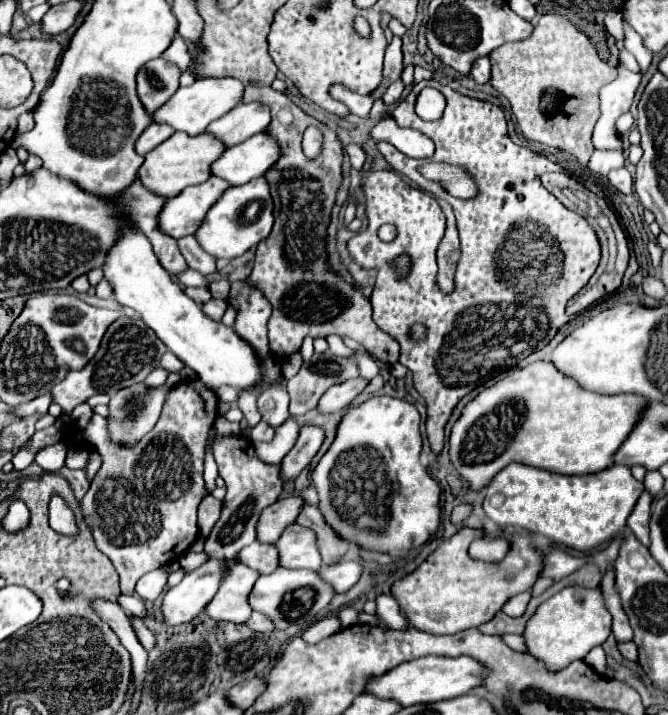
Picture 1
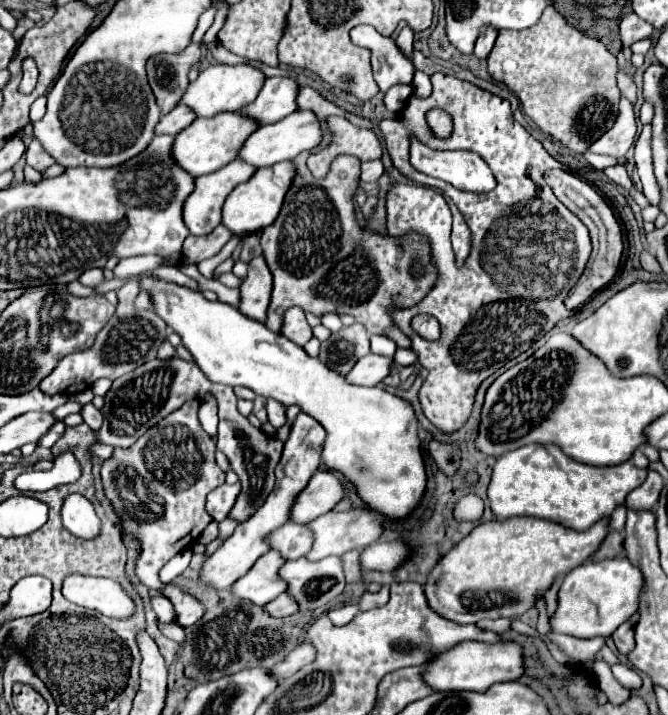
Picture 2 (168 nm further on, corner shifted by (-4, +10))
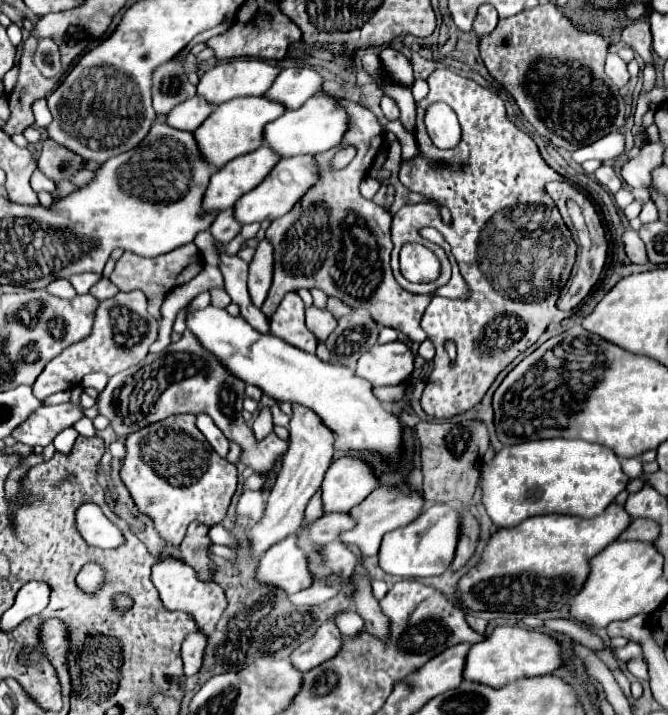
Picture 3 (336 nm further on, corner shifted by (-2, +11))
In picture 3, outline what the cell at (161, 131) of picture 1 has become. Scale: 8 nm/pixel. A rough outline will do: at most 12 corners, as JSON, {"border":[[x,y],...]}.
{"border":[[199,96],[165,116],[171,128],[193,132],[213,110]]}

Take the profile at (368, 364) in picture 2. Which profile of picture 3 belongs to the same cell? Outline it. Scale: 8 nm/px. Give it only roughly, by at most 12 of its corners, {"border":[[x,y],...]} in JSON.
{"border":[[403,342],[375,344],[357,362],[357,376],[395,386],[413,370]]}

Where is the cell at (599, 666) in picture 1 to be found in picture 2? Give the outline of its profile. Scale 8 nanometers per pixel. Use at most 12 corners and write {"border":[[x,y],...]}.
{"border":[[617,663],[611,667],[623,687],[635,691],[641,677],[633,669]]}

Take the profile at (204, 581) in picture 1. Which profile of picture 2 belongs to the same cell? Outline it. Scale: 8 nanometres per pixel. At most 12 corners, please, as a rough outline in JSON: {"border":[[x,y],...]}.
{"border":[[291,423],[265,505],[205,561],[201,579],[229,589],[269,551],[297,493],[321,467],[325,429]]}

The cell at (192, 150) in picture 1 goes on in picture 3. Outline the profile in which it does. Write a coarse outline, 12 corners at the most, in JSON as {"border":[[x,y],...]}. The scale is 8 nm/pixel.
{"border":[[263,96],[223,102],[193,132],[203,162],[225,166],[263,144],[285,112]]}

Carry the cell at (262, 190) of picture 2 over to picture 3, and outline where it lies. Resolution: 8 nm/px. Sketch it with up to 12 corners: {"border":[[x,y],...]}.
{"border":[[313,156],[281,158],[233,206],[239,224],[275,220],[317,180]]}

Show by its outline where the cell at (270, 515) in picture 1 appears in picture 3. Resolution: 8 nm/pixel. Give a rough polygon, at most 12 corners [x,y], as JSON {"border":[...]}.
{"border":[[357,456],[331,462],[321,484],[323,514],[347,512],[377,488]]}

